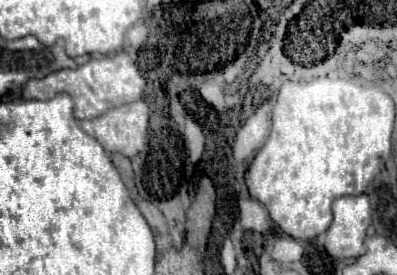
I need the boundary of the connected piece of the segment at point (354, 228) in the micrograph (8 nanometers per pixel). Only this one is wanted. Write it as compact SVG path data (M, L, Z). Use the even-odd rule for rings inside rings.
M367 195L339 197L333 203L333 223L327 229L325 249L335 259L351 259L365 253L365 233L371 225Z

